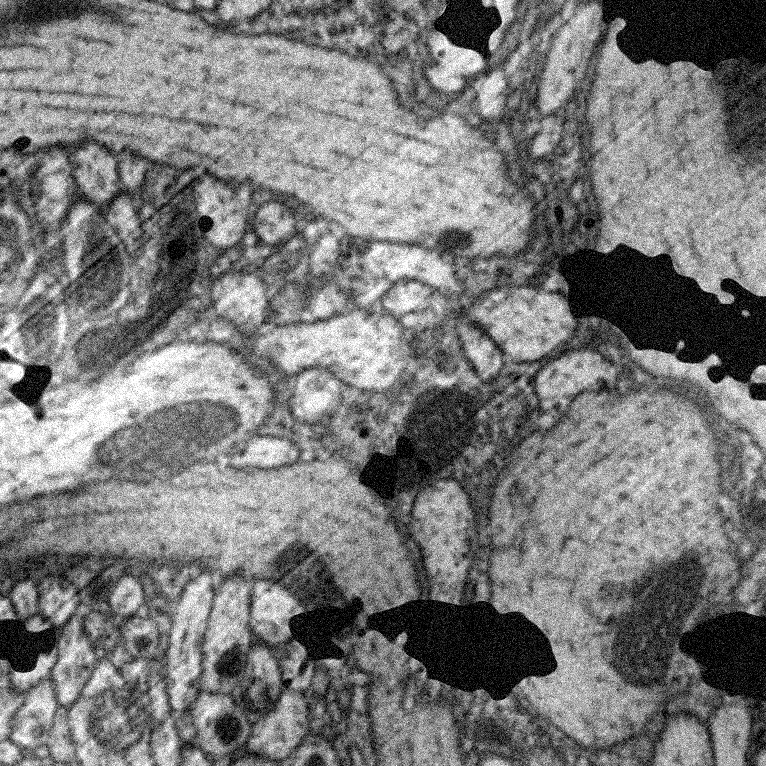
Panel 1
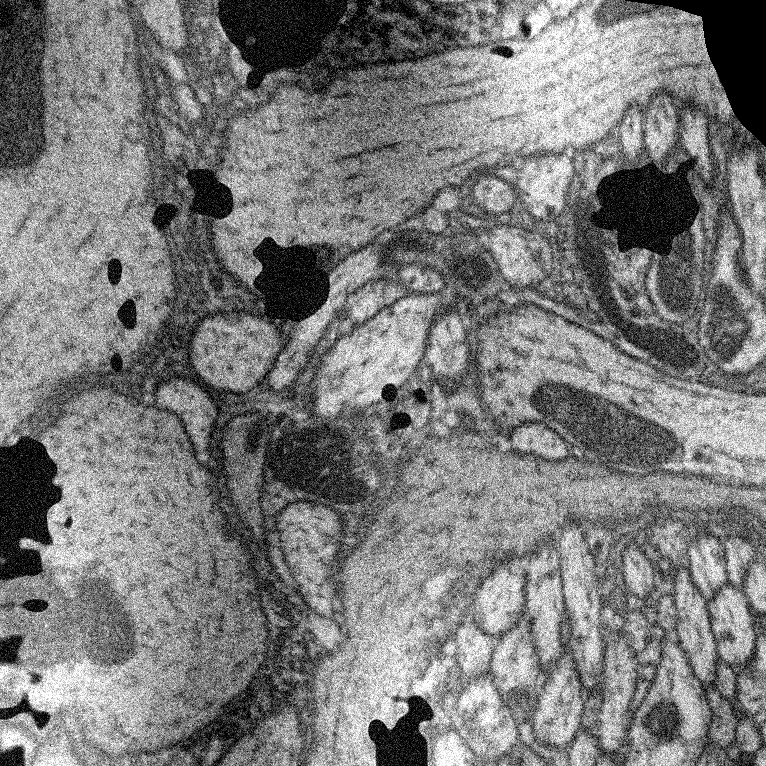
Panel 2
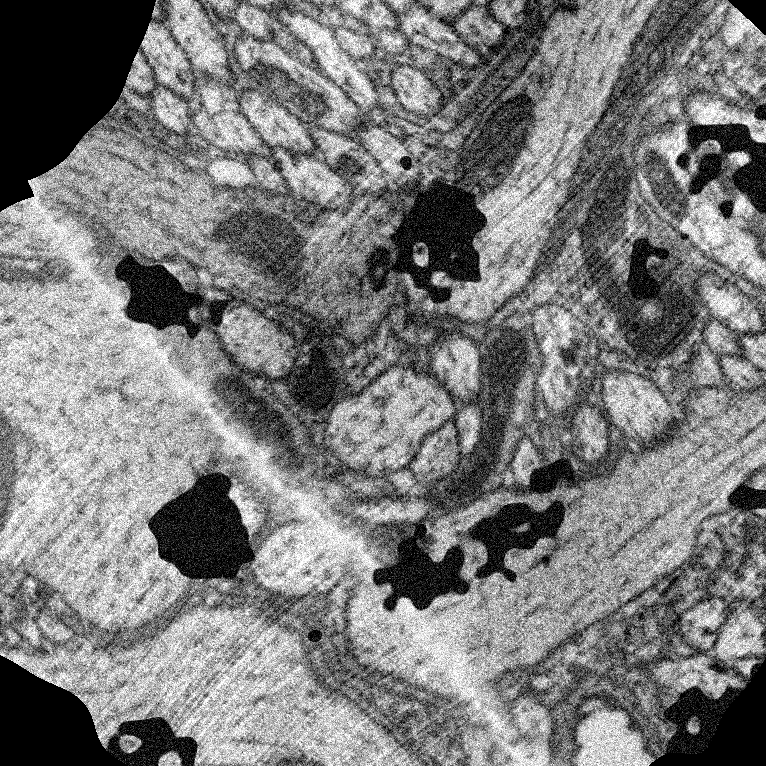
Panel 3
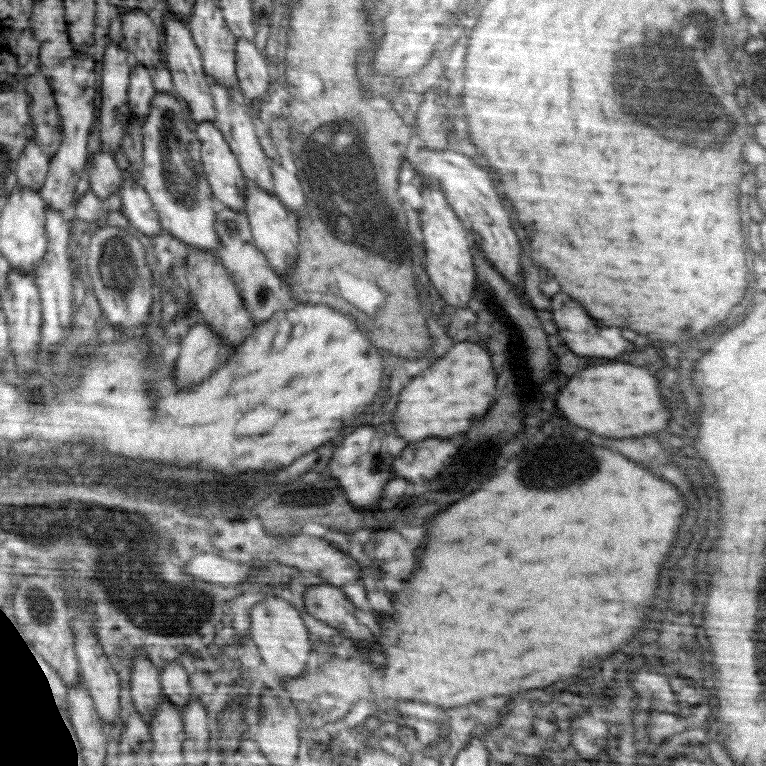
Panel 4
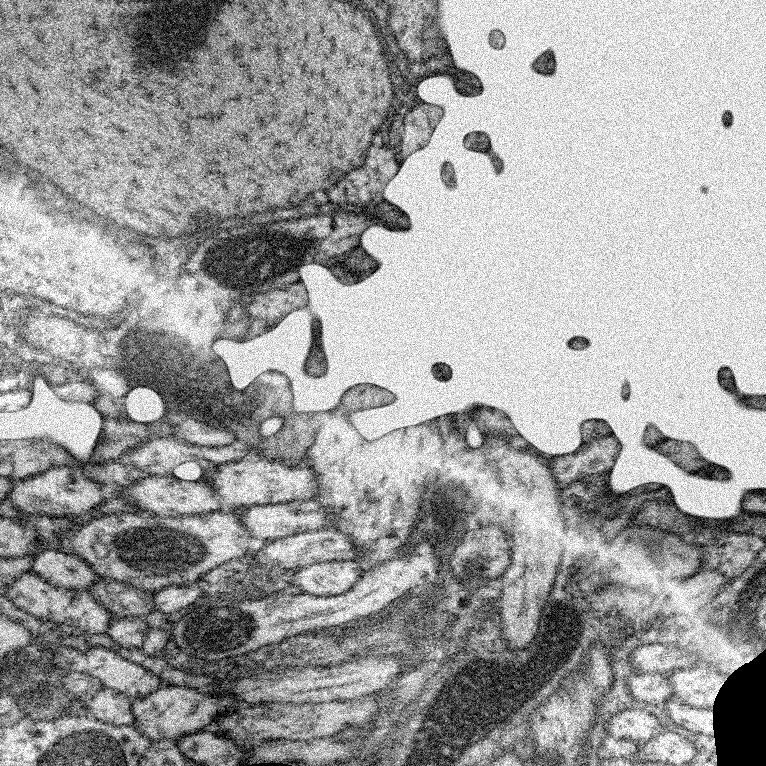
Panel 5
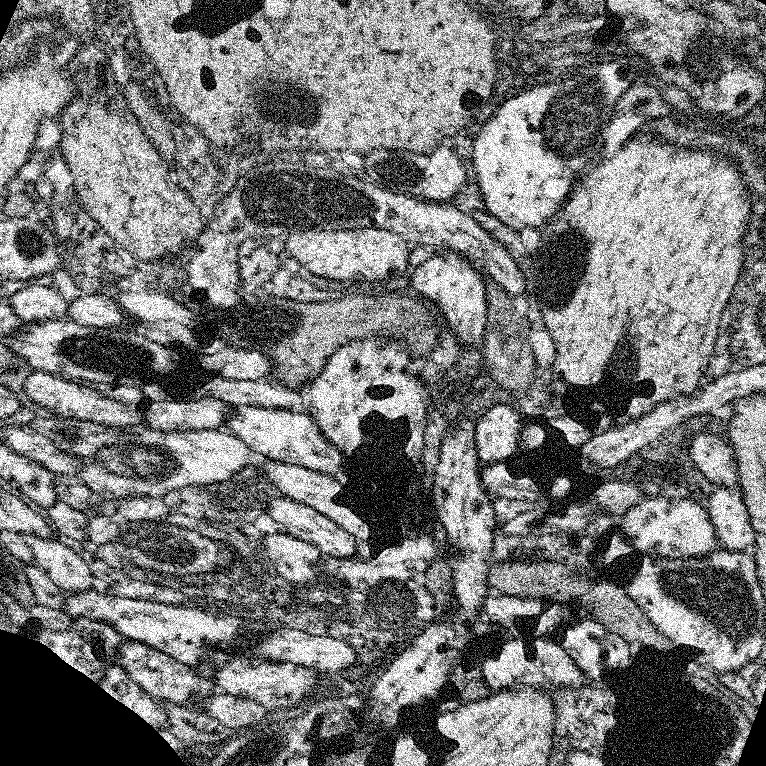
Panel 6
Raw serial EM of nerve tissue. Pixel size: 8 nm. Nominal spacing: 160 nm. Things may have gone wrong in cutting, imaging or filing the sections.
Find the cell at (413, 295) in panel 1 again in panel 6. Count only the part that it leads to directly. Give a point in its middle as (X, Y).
(497, 433)

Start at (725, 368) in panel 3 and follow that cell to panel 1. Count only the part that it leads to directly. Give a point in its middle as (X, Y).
(132, 169)

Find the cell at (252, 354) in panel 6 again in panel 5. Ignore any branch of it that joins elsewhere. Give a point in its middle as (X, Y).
(199, 433)

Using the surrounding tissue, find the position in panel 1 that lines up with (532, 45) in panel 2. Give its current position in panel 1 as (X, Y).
(245, 43)

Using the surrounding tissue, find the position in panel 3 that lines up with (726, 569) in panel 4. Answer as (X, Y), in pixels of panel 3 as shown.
(351, 749)

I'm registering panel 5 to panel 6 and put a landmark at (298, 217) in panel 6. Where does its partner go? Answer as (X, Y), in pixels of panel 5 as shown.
(269, 273)

